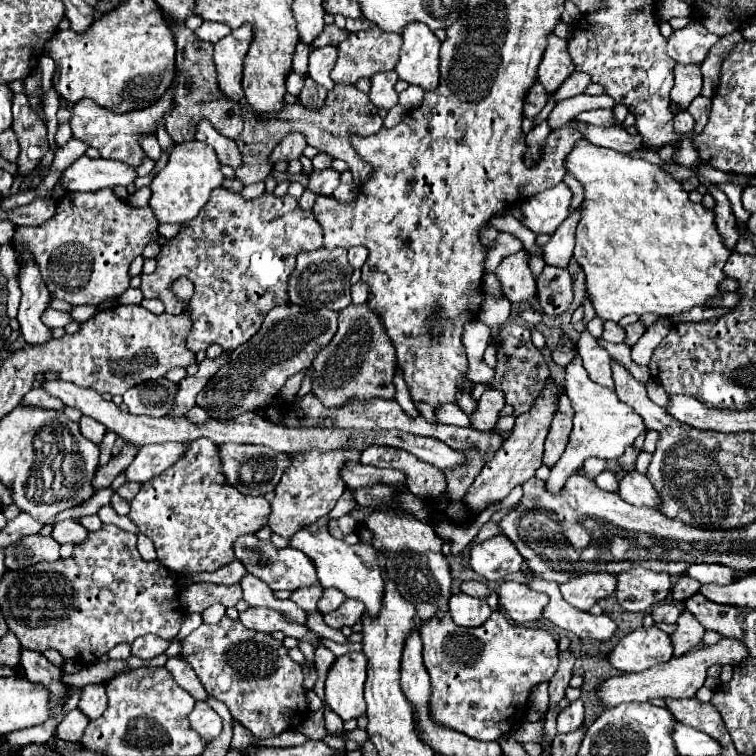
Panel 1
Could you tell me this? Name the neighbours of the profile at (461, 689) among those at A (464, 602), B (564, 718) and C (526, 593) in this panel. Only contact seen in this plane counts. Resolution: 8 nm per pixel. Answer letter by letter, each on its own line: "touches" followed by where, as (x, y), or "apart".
A: touches (468, 626)
B: apart
C: touches (521, 624)

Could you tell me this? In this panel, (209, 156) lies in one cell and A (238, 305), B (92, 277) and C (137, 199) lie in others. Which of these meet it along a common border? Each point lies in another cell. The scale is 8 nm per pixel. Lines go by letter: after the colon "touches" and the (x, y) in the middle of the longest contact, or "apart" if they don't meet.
A: touches (204, 206)
B: touches (153, 213)
C: touches (150, 195)

